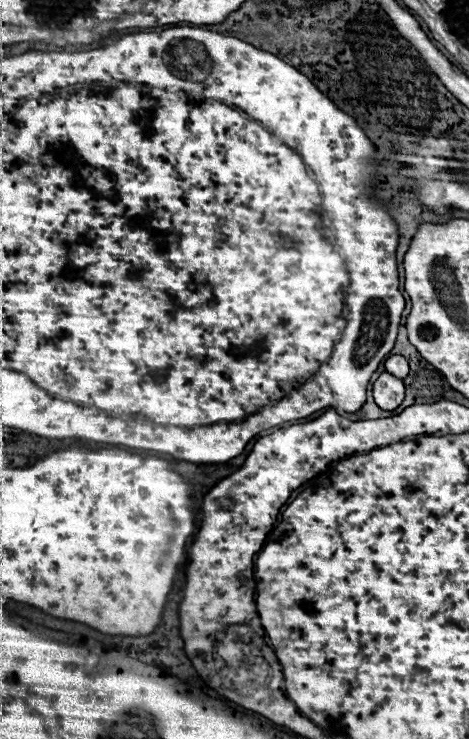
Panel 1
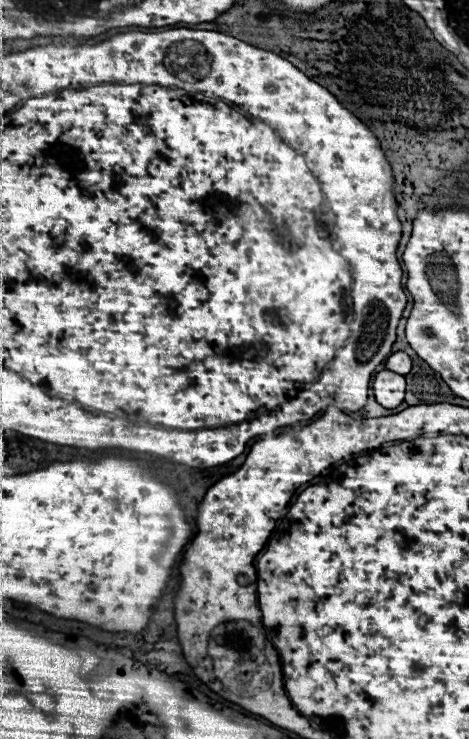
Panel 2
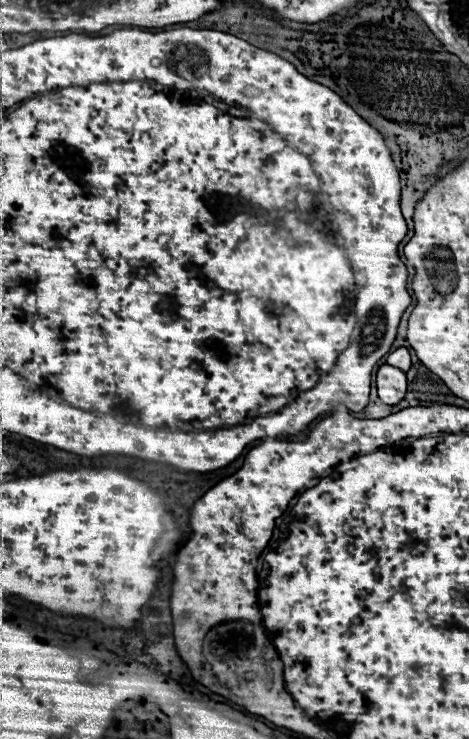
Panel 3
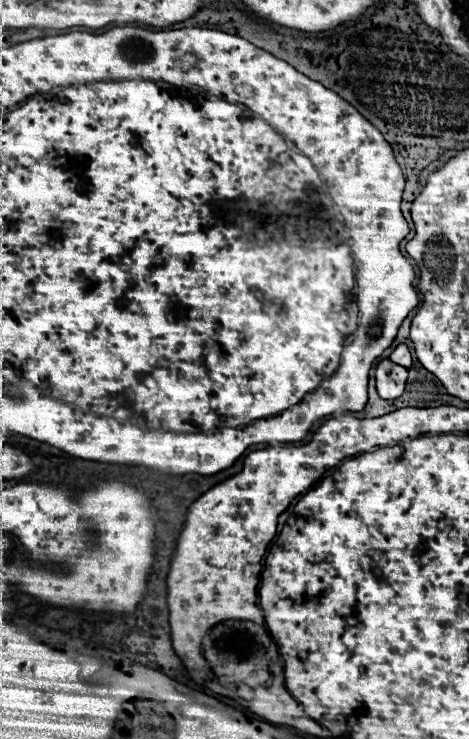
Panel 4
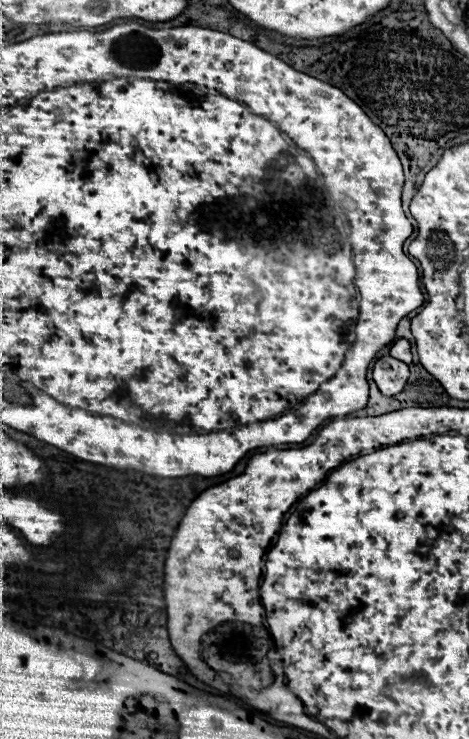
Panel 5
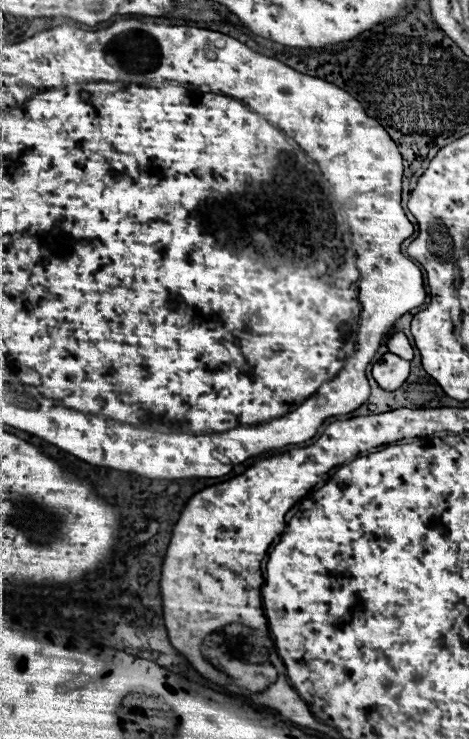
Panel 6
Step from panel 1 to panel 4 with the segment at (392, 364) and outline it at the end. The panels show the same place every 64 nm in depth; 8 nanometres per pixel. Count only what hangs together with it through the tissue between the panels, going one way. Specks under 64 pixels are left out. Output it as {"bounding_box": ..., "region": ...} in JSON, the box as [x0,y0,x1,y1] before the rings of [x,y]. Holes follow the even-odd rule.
{"bounding_box":[390,344,412,368],"region":[[[400,344],[400,346],[396,346],[396,350],[390,354],[390,360],[392,360],[392,362],[396,362],[398,366],[410,368],[410,364],[412,364],[412,356],[410,356],[410,350],[408,350],[408,346],[406,346],[406,344]]]}

